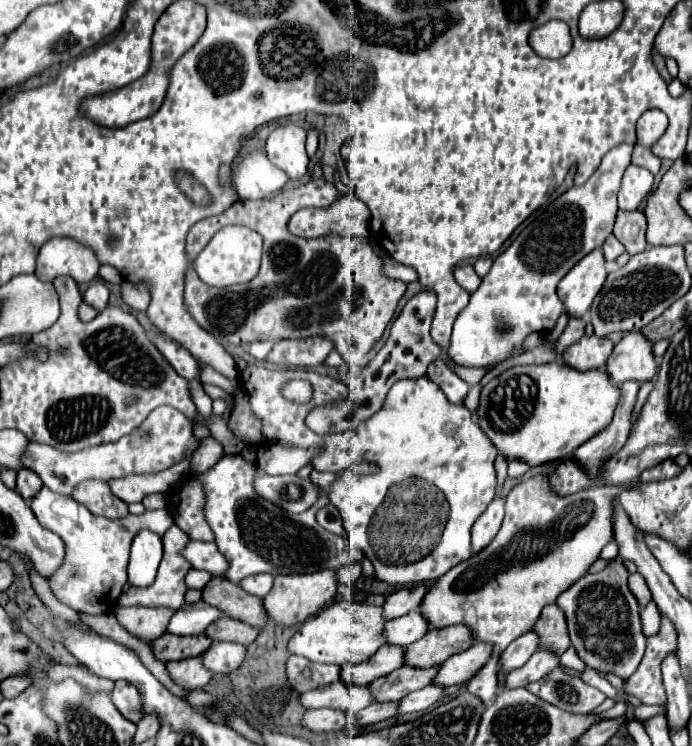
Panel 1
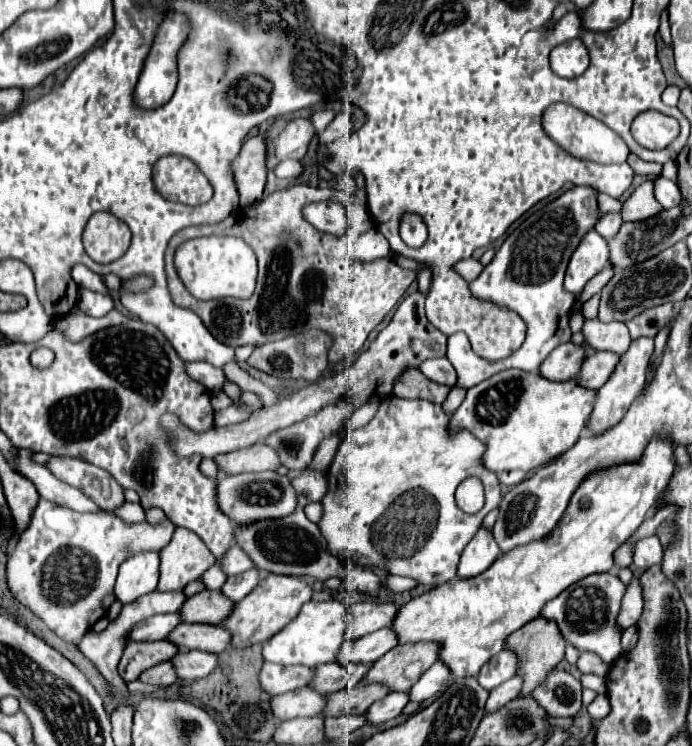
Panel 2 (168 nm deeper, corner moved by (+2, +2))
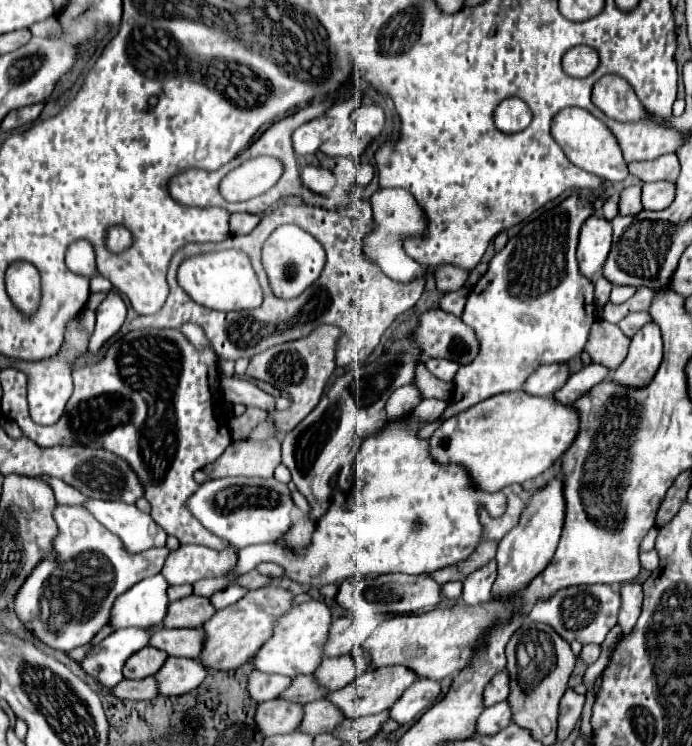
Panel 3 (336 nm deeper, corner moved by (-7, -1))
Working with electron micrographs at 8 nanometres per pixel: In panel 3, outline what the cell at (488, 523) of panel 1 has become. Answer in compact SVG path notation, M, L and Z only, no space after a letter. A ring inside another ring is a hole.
M495 559L487 565L475 569L463 581L463 603L479 605L491 597L491 587L495 583Z

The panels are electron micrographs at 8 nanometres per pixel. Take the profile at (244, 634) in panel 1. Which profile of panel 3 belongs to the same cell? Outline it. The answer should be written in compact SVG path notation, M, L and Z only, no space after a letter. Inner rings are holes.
M161 629L151 637L151 647L157 647L173 657L199 657L203 651L201 629Z

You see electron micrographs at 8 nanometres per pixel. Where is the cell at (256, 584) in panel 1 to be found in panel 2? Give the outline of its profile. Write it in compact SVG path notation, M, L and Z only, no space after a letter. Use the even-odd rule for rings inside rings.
M248 570L236 576L228 576L228 580L220 590L226 598L230 598L232 602L238 602L246 594L250 594L250 590L254 590L256 584L258 584L258 570Z

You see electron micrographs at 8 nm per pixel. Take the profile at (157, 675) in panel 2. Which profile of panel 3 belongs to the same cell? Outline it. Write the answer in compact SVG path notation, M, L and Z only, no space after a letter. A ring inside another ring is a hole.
M145 677L145 679L125 679L121 681L117 687L113 687L113 693L121 699L153 699L159 695L159 685L155 681L155 677Z

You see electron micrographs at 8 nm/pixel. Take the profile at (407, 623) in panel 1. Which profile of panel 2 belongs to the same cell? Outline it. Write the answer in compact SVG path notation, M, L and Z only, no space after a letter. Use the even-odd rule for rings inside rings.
M384 628L384 630L376 630L374 634L368 634L356 640L352 648L342 646L336 656L336 662L342 666L372 664L392 648L394 648L394 634L390 634L390 628Z

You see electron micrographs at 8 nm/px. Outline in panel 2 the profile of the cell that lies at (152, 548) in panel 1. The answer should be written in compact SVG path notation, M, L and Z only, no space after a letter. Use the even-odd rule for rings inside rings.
M156 552L134 554L122 566L114 586L116 600L122 604L130 604L144 594L156 590L158 584L158 564L160 558Z

